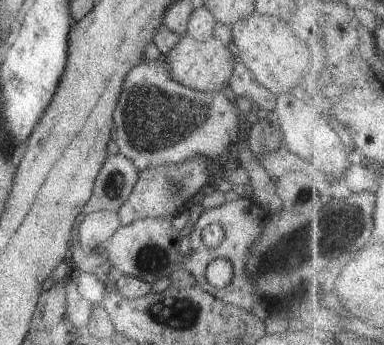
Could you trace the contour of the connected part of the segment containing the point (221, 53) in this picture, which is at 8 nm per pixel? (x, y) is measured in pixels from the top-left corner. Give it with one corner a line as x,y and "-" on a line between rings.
187,35
178,39
175,46
164,56
164,63
172,79
182,87
197,92
222,91
227,85
235,58
217,38
196,41

